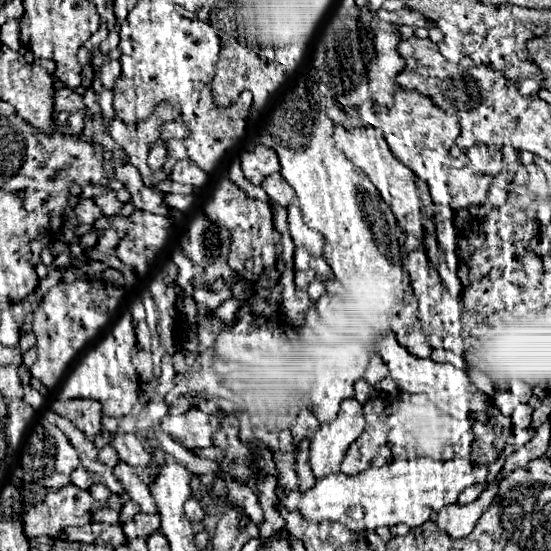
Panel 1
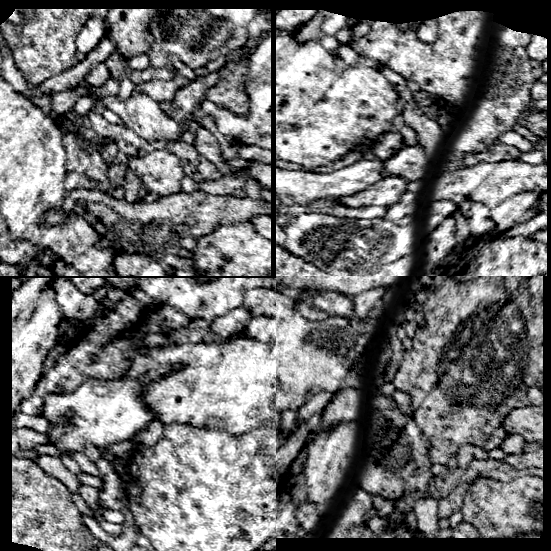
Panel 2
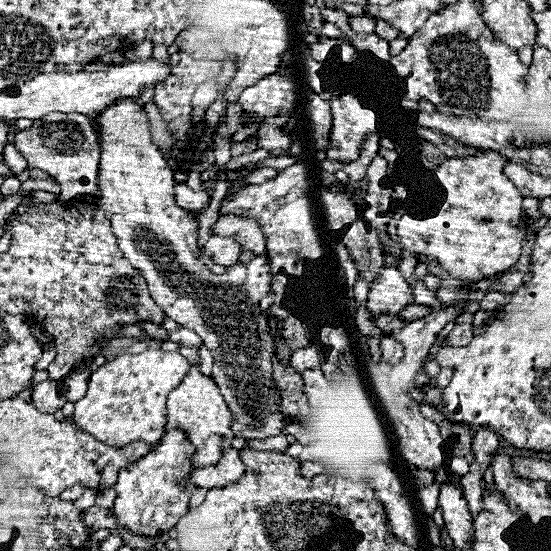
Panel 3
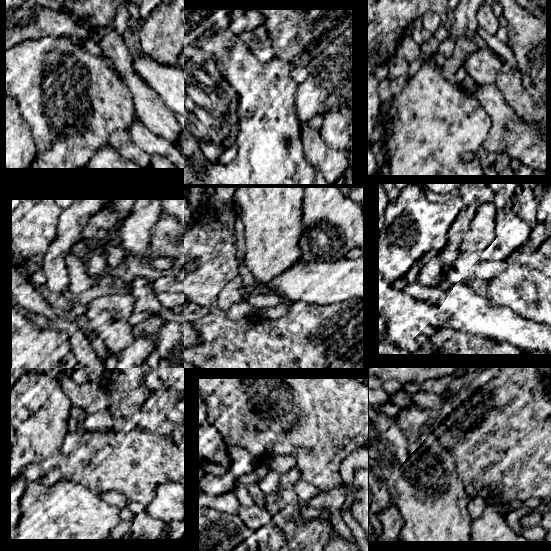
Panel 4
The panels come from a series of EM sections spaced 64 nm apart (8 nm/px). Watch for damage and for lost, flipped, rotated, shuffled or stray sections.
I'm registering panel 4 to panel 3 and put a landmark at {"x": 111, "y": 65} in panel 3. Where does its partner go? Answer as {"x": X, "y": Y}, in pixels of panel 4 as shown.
{"x": 267, "y": 303}

